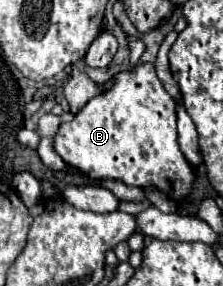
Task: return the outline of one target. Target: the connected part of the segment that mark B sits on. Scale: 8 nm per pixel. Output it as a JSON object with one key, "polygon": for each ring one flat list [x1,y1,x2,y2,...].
{"polygon":[[138,64,132,70,122,70,114,74,112,80,114,84,110,90,88,100,70,122,60,126,54,136,56,152,66,164,78,168,94,180,112,178,130,186,154,186,172,200,184,200,192,192,194,172,178,146,176,100,164,90,160,78,156,76,154,64]]}

